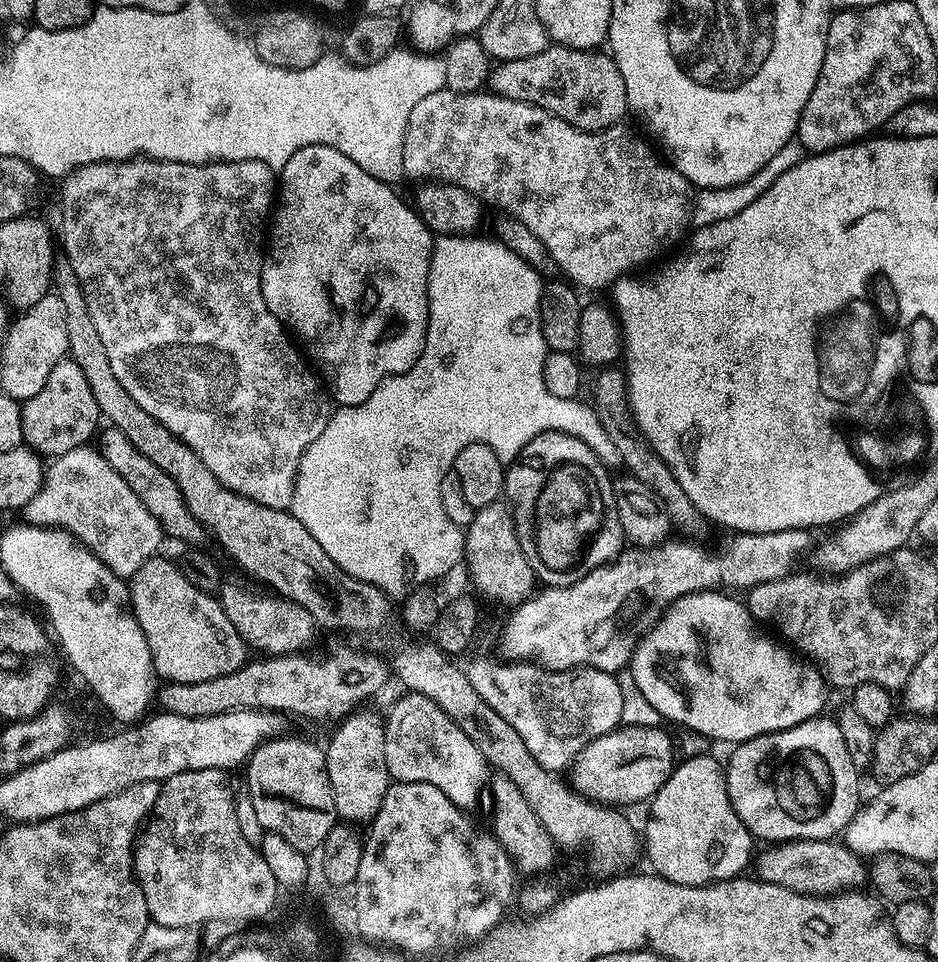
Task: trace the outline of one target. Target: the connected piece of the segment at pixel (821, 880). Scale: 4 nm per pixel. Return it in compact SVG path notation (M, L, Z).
M785 840L773 843L754 860L755 875L766 884L777 884L803 896L838 896L865 887L870 868L865 857L851 852L843 842L830 840Z

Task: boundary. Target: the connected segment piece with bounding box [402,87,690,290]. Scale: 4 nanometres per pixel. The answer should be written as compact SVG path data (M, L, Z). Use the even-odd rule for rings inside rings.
M439 88L434 94L426 94L418 106L410 113L410 122L406 122L406 134L402 146L402 158L404 159L404 171L409 177L421 176L424 182L443 182L462 186L472 196L477 196L485 205L497 204L501 213L513 216L518 222L522 222L542 242L555 267L577 289L604 288L616 283L617 280L627 277L631 268L639 266L643 260L652 260L659 252L664 252L690 224L690 185L677 168L671 163L659 160L652 153L652 148L644 140L639 140L632 132L627 132L624 126L605 128L603 132L583 132L581 128L570 126L562 118L542 110L538 106L530 106L526 102L514 102L505 96L498 96L488 90L471 92L470 94L458 94L449 88Z

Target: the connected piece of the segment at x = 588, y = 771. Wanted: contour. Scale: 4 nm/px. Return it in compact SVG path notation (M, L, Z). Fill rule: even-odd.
M623 725L602 734L586 746L572 765L573 789L594 802L618 805L651 801L674 767L672 744L660 732L659 727Z

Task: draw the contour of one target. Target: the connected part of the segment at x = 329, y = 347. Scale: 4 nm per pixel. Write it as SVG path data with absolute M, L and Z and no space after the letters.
M315 144L306 146L294 154L290 154L290 162L279 169L278 195L274 200L274 215L271 217L272 229L266 232L266 251L262 256L260 265L260 289L262 298L266 298L266 306L270 314L274 314L280 323L293 337L304 339L303 347L308 347L307 355L311 363L318 369L326 391L337 405L349 408L358 406L374 394L374 390L382 381L390 376L400 376L422 354L426 334L428 333L428 275L430 274L430 262L432 261L432 245L434 233L422 222L415 207L408 204L396 193L397 189L390 184L383 184L378 178L366 174L358 162L350 162L346 154L342 154L337 148Z

